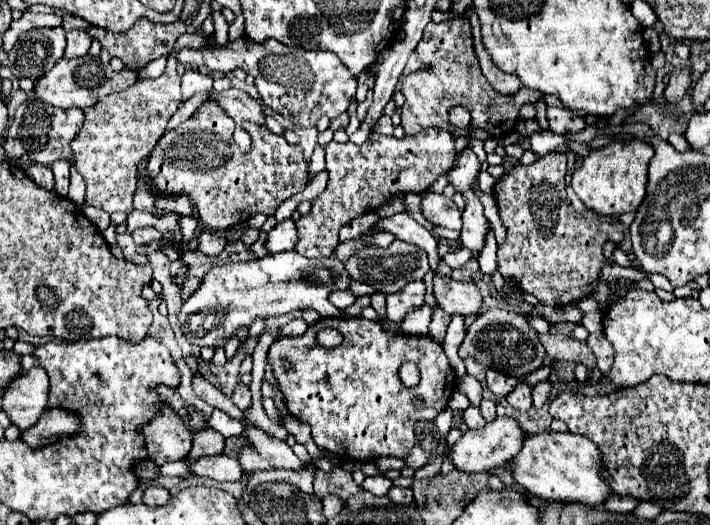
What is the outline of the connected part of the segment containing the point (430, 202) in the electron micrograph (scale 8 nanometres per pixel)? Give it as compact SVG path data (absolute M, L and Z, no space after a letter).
M425 191L421 195L421 207L423 207L423 215L439 225L439 227L451 227L451 229L461 229L461 211L457 209L457 205L453 203L453 199L447 199L445 195L437 195L431 191Z

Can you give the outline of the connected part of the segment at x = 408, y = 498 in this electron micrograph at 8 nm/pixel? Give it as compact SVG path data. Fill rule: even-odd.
M391 487L389 489L389 499L397 505L409 505L413 501L411 489L401 489L401 487Z

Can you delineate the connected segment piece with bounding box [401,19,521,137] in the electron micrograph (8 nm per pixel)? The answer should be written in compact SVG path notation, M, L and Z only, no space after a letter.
M447 19L441 23L431 21L415 51L423 61L423 67L403 79L401 93L405 95L405 105L401 107L401 127L405 133L413 135L425 127L449 127L447 109L453 105L463 105L471 111L469 131L485 129L495 137L507 137L513 131L521 105L515 101L515 95L497 93L481 73L473 49L471 23L467 19Z

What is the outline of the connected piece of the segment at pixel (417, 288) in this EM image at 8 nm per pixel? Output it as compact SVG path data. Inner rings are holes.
M413 281L413 283L407 283L401 291L389 293L387 295L387 319L401 321L409 311L423 307L425 291L427 287L423 281Z

